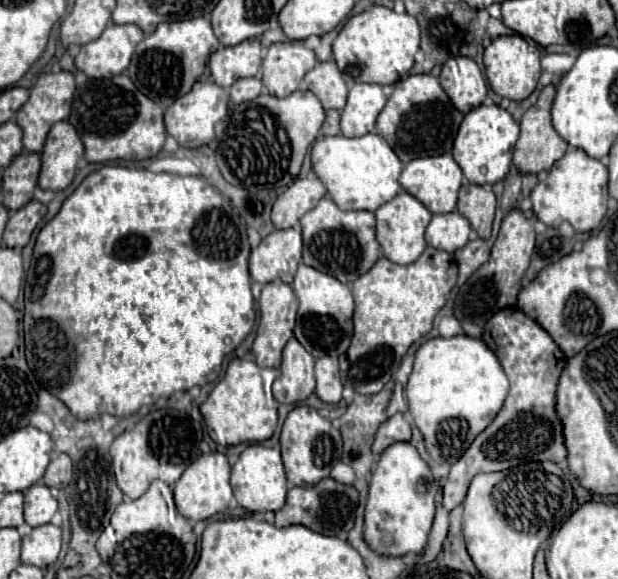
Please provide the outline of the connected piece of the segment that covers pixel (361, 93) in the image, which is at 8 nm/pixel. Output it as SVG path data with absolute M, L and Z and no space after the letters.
M354 84L340 116L342 134L348 138L374 132L376 118L386 106L386 94L378 84Z

